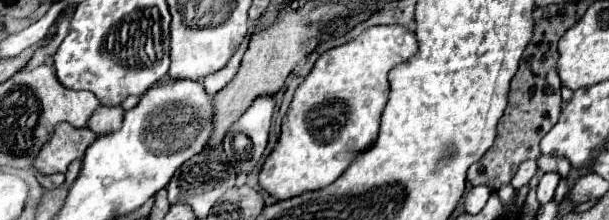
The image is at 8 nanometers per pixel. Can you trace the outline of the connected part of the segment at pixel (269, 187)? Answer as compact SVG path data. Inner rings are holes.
M400 24L366 28L358 38L324 52L310 70L310 74L306 76L306 80L298 86L294 100L290 102L290 108L282 120L278 144L274 146L272 154L266 158L260 170L260 186L274 198L288 200L308 190L326 188L328 184L338 180L354 162L354 158L364 150L368 150L378 138L380 116L390 94L388 72L394 66L406 62L416 52L418 52L416 34Z

